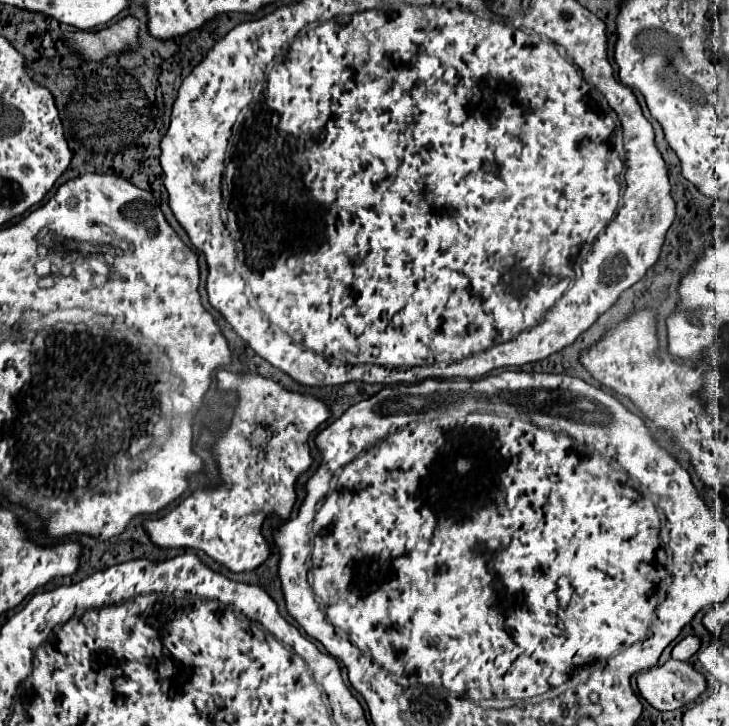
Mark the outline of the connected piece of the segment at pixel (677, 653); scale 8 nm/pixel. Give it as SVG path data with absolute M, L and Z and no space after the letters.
M687 635L685 639L681 639L675 649L673 649L673 657L679 661L689 661L695 653L699 651L699 637L697 635Z

